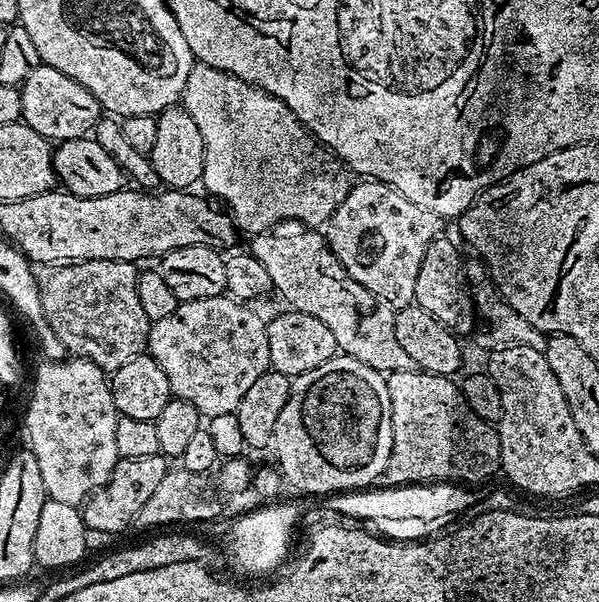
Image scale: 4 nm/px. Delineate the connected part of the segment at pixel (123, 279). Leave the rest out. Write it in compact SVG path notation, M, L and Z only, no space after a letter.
M56 264L36 269L37 282L40 288L40 302L42 304L46 322L55 331L57 338L63 344L66 353L74 357L85 358L92 361L102 369L106 374L116 374L127 367L129 364L136 364L145 356L145 347L147 346L147 334L151 316L145 313L145 304L141 301L141 275L142 273L135 268L128 268L122 264Z

